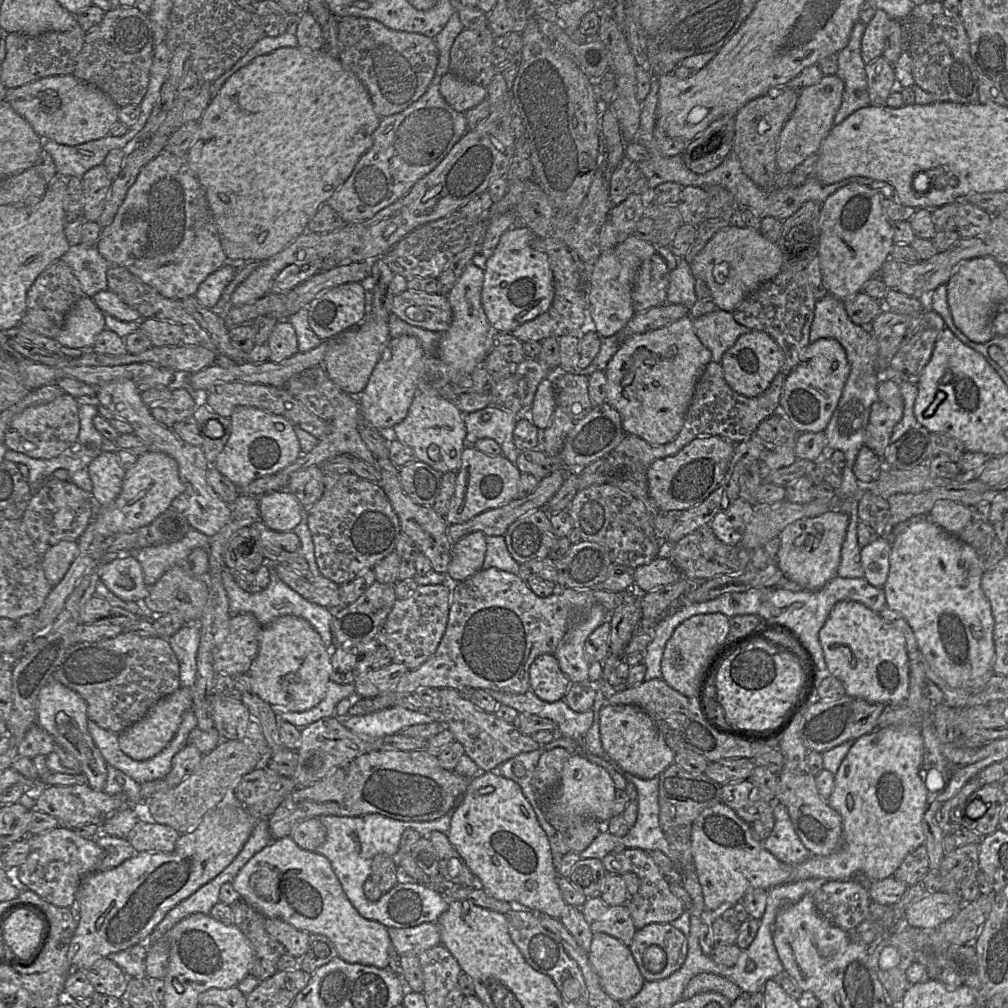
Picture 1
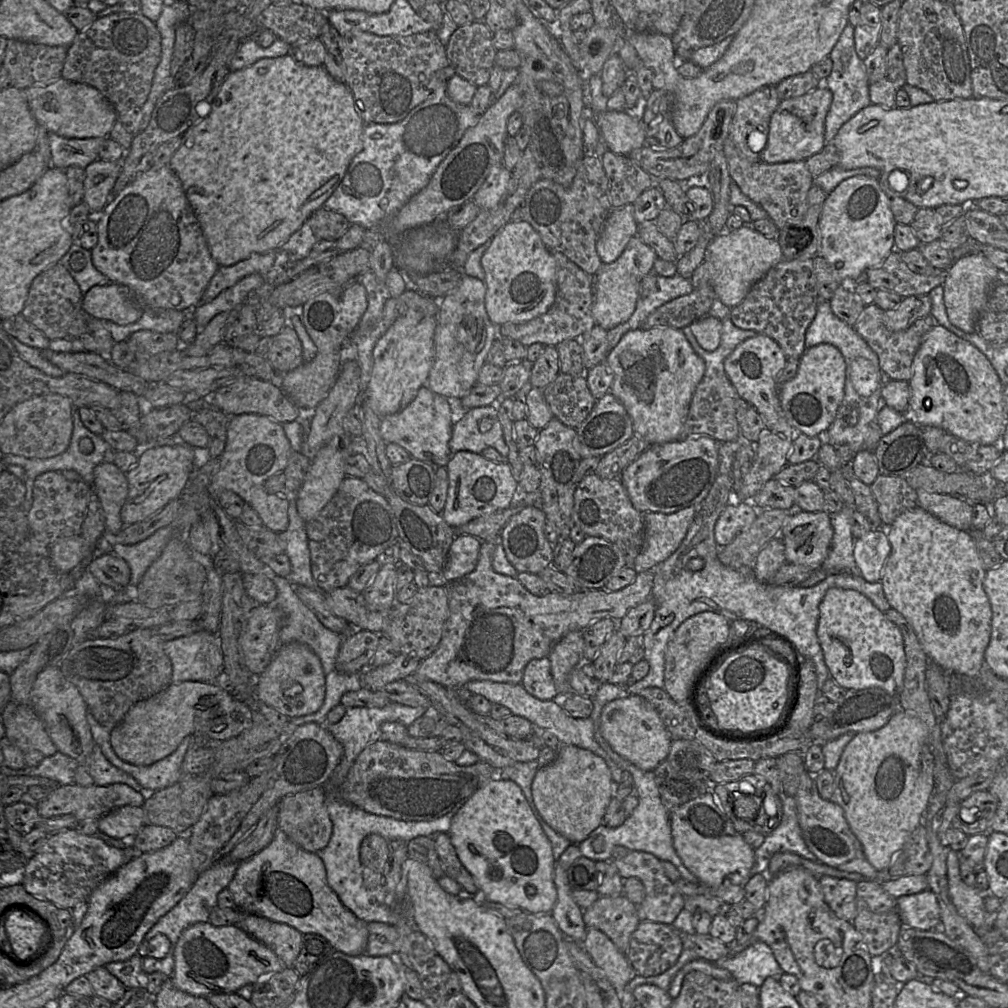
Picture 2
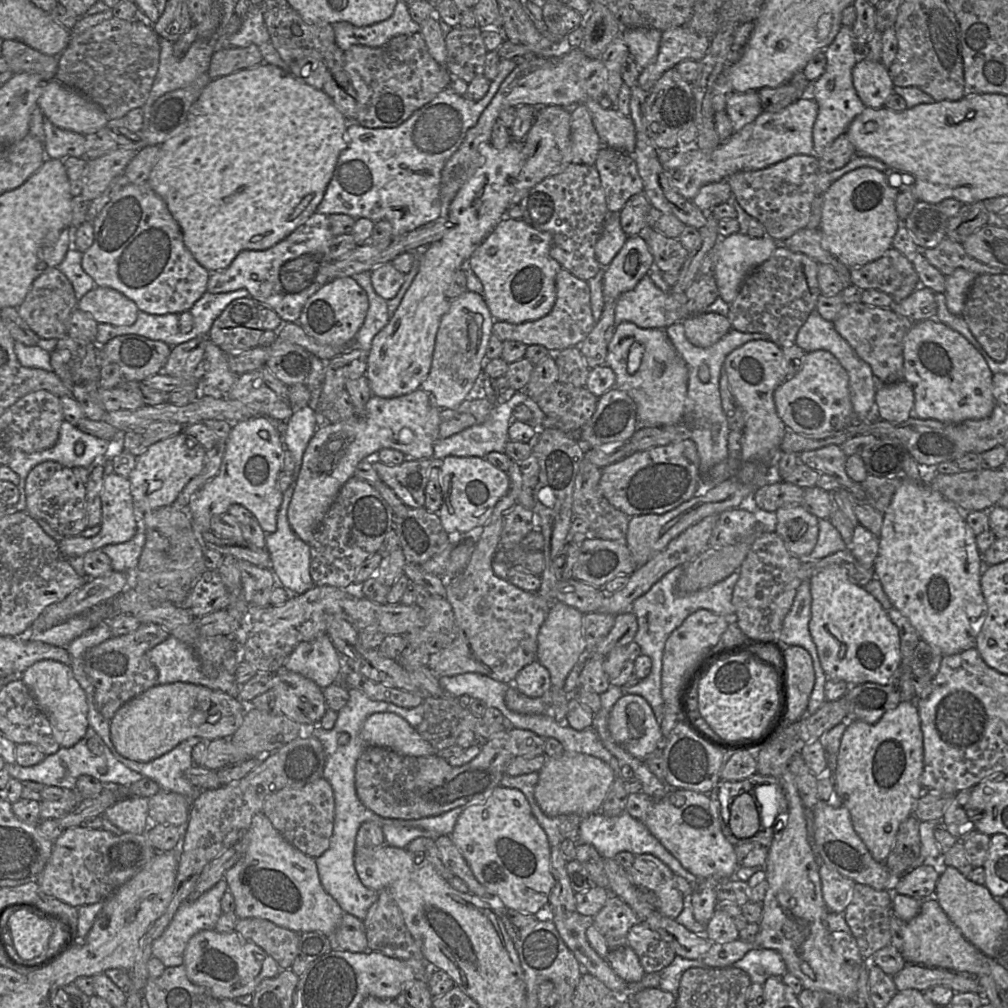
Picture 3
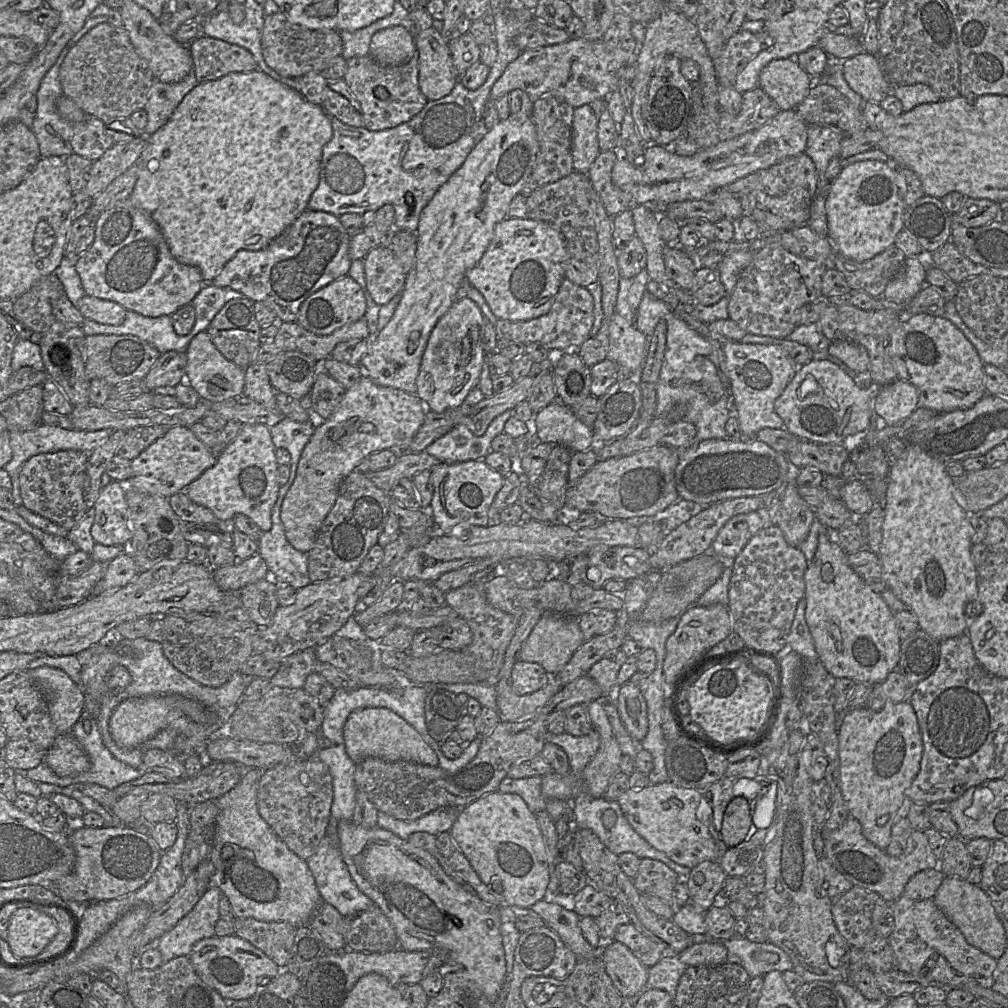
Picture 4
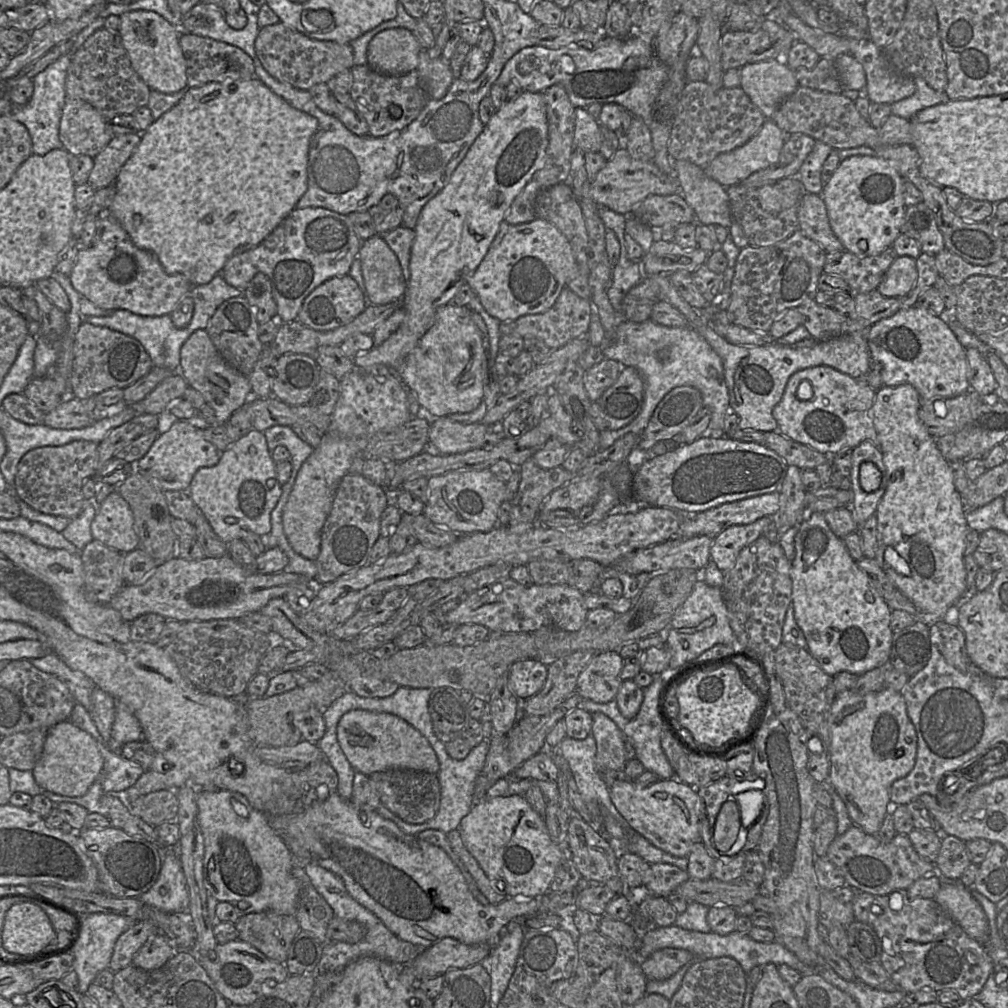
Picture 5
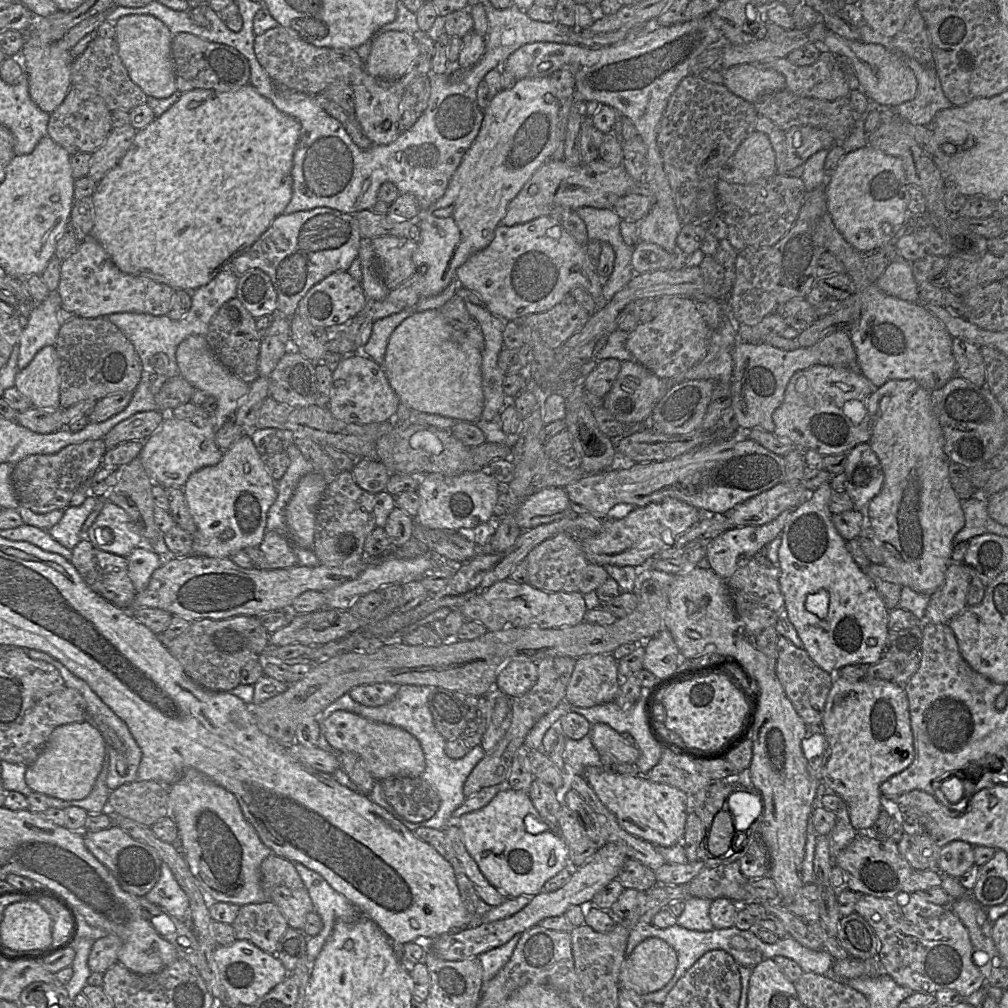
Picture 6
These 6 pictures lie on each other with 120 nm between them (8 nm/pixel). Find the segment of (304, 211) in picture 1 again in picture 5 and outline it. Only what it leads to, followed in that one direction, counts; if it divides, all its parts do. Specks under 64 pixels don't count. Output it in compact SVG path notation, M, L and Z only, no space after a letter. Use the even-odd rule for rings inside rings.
M255 76L248 80L209 82L189 88L178 104L141 133L139 145L113 183L115 195L106 214L120 223L137 248L155 255L167 274L182 274L192 286L207 284L216 274L221 273L231 256L259 245L295 209L308 187L308 153L317 128L318 120L315 117L292 107Z

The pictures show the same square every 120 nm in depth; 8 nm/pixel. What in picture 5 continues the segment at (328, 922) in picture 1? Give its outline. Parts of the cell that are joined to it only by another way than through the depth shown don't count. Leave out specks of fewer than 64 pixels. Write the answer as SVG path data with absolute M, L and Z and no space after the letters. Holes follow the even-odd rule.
M198 790L198 821L204 838L203 882L208 894L218 901L229 902L246 914L269 911L294 915L300 893L300 881L292 874L295 859L282 837L270 827L267 816L252 807L239 792Z

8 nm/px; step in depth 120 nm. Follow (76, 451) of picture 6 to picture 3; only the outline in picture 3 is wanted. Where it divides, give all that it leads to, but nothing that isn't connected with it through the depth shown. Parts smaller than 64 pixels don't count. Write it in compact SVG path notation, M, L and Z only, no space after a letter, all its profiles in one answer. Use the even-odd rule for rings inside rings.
M54 461L36 465L25 481L26 512L34 520L43 520L63 537L77 536L86 526L85 485L71 468Z

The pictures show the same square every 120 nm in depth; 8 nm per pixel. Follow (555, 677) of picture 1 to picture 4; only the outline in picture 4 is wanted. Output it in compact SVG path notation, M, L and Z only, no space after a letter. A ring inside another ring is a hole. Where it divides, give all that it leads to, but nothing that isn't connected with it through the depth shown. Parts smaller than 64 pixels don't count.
M517 660L511 671L512 689L519 695L529 695L543 688L550 675L538 663Z

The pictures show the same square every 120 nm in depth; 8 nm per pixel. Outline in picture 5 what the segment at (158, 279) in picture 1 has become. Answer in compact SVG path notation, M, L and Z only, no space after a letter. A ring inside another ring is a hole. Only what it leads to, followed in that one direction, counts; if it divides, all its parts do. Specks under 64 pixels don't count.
M109 214L96 220L96 233L88 248L79 248L68 276L81 297L104 310L128 310L141 316L170 315L192 288L182 274L167 274L152 253L137 248L129 235Z

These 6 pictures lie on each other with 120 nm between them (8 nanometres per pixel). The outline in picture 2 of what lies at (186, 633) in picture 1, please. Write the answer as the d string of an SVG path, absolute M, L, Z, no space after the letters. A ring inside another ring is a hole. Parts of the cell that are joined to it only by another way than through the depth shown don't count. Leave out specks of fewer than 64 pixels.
M207 630L167 640L164 651L172 664L172 683L184 681L216 683L216 678L224 671L220 638Z

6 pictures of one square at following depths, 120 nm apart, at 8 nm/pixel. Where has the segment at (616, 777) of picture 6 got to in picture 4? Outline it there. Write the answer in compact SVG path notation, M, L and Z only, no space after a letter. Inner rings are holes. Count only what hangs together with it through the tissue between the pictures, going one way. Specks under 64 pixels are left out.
M668 780L641 789L627 789L617 802L630 825L642 838L675 863L691 869L703 861L718 861L721 856L708 827L697 818L702 797L700 790L682 787Z

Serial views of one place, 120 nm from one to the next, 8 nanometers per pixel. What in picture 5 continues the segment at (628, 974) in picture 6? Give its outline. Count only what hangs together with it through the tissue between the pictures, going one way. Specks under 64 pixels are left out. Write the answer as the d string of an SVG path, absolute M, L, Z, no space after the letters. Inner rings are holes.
M663 948L655 951L640 965L647 979L665 980L672 977L693 959L693 954L685 949Z

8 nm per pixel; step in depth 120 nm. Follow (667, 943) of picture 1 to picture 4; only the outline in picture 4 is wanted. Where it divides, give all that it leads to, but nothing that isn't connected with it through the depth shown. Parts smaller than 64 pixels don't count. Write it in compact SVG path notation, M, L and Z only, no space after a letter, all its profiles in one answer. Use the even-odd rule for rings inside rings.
M631 923L618 927L614 941L625 944L648 968L654 966L664 956L663 947L642 934Z

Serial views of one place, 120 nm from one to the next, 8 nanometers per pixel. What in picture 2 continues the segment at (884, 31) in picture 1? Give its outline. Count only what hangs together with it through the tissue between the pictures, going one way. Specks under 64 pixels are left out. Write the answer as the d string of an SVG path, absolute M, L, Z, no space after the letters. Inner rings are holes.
M863 1L860 20L854 27L855 50L861 60L864 60L879 44L880 9L870 2Z

